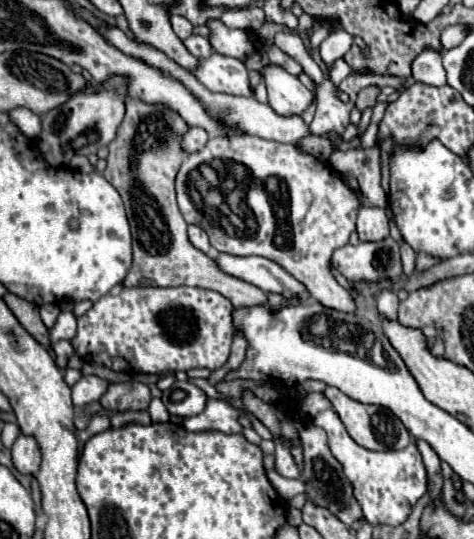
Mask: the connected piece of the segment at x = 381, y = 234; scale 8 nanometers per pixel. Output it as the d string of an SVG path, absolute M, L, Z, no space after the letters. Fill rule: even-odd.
M361 207L357 217L357 233L361 241L381 241L389 237L385 211L379 207Z

